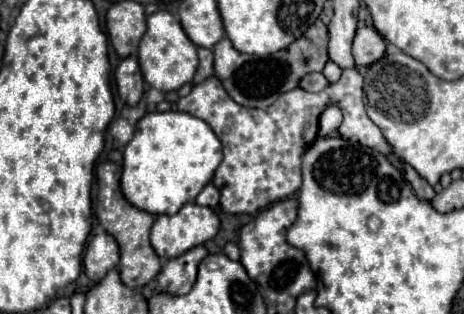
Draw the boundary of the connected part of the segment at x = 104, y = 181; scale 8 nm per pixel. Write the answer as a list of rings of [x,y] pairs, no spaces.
[[[102,163],[96,169],[98,179],[98,197],[96,197],[96,217],[100,225],[116,237],[120,245],[120,279],[130,289],[142,289],[148,285],[160,271],[160,259],[150,245],[150,229],[154,225],[154,215],[140,211],[132,203],[128,203],[120,191],[120,175],[122,167],[118,163]]]

